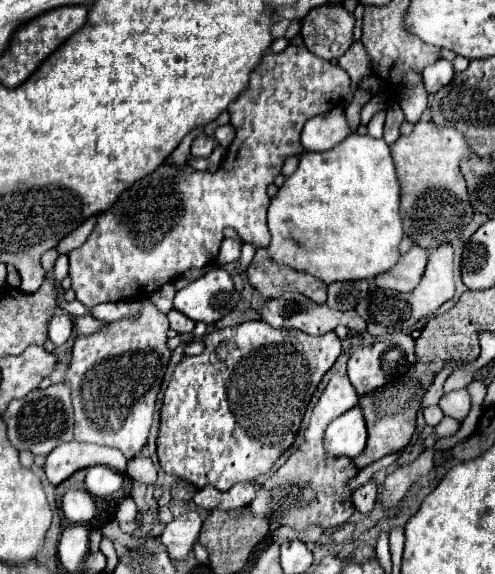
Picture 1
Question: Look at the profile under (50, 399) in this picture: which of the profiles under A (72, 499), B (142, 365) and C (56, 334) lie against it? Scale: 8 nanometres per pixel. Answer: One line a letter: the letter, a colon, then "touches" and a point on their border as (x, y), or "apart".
A: apart
B: touches (72, 407)
C: apart

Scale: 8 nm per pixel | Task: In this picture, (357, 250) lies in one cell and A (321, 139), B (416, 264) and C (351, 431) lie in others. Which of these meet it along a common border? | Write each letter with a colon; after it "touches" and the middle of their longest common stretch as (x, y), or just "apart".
A: touches (330, 148)
B: touches (387, 270)
C: apart

